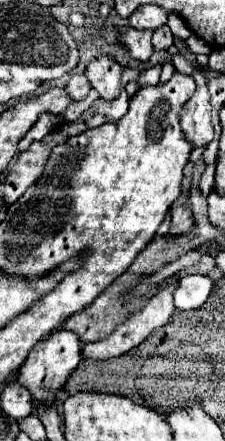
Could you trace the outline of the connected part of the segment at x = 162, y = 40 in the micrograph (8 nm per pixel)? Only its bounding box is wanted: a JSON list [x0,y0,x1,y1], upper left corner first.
[152,25,174,49]

